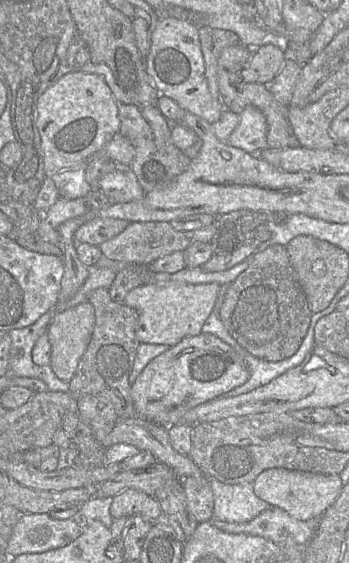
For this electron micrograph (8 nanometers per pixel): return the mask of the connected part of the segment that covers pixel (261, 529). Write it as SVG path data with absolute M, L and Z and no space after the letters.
M271 506L246 523L231 523L214 518L210 522L227 533L260 536L275 544L292 538L299 546L304 547L316 532L320 517L298 520L283 509Z

